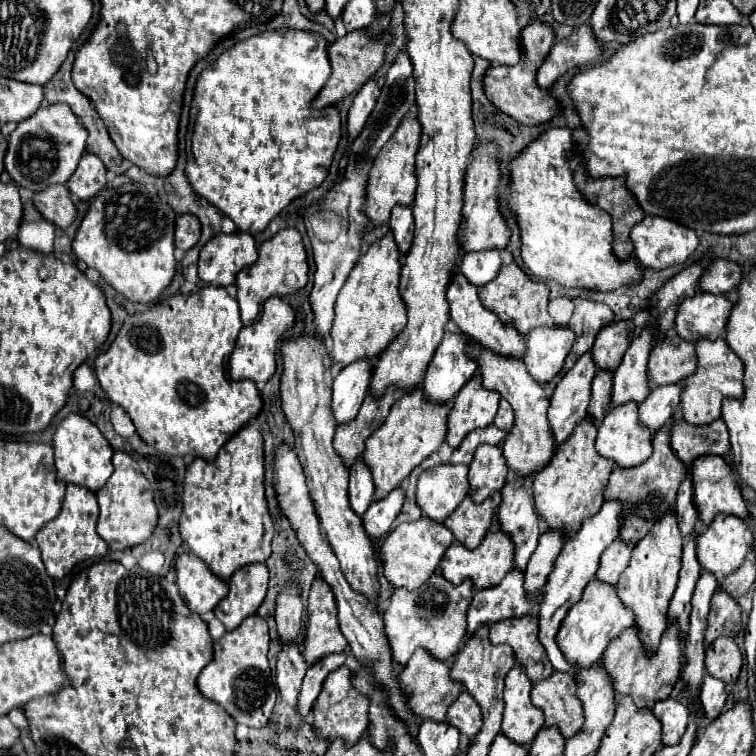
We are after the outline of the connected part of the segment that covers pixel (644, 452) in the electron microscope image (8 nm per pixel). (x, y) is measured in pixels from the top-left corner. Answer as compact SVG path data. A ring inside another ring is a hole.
M626 402L626 404L614 406L612 410L606 412L606 416L604 416L604 420L602 420L600 428L598 428L596 450L604 458L614 460L616 464L620 464L624 468L636 466L636 464L642 464L642 462L648 460L648 456L652 452L652 432L638 418L638 404L636 402Z

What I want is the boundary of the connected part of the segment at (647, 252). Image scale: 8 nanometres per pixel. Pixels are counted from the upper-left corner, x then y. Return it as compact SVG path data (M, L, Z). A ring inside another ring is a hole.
M646 216L638 226L632 228L630 238L634 242L634 256L640 260L640 264L656 270L662 270L674 264L684 264L688 256L698 248L698 236L694 230L662 216Z

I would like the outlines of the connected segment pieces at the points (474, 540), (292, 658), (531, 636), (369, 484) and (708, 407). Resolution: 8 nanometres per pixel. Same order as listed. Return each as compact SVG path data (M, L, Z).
M466 496L462 504L454 510L454 514L446 518L444 524L466 548L476 548L486 536L492 520L494 520L492 498L484 500L482 504L476 504L470 496Z
M298 646L282 648L278 654L278 666L276 666L276 684L280 690L280 698L290 704L292 708L298 708L298 698L302 690L302 680L308 670L306 660L302 658Z
M538 616L500 620L490 628L490 642L510 644L532 682L546 680L554 672L554 666L550 664L546 650L538 640L538 632Z
M358 458L350 468L350 506L360 516L372 504L374 498L374 478L368 464Z
M700 340L696 344L696 356L698 356L698 368L688 378L686 388L682 390L682 416L690 424L710 424L720 418L722 400L742 400L744 398L744 366L742 360L732 352L732 348L722 340Z

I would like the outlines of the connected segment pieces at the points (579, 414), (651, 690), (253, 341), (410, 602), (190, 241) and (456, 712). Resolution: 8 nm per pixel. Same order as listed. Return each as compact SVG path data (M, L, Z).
M586 352L576 360L574 368L570 368L558 382L548 408L548 420L556 444L568 440L574 426L588 414L586 408L590 402L594 376L596 376L596 364L592 354Z
M676 622L668 624L668 628L662 634L662 642L658 646L658 652L648 654L644 650L644 644L640 640L640 628L638 626L630 626L626 628L620 636L616 636L610 646L606 648L602 662L606 666L606 670L610 672L610 676L614 678L614 688L620 696L630 694L634 698L634 702L638 704L638 708L644 706L652 706L658 700L664 700L672 694L678 676L680 676L680 668L682 668L682 660L684 660L684 652L682 652L682 636L680 636L680 626Z
M278 296L268 298L262 308L262 316L254 324L244 326L242 332L238 334L236 348L230 356L230 366L228 366L228 374L232 376L232 380L246 380L248 378L254 382L268 382L276 372L276 354L278 354L280 342L292 330L294 322L296 322L296 312L292 310L290 304L286 304Z
M442 574L430 576L430 580L426 580L426 584L422 584L422 588L414 592L396 588L390 598L390 606L384 612L386 636L392 646L394 662L406 664L418 646L428 648L432 656L440 660L448 660L450 656L454 656L450 652L458 650L458 646L462 646L462 640L466 640L466 614L472 604L472 596L472 580L464 580L462 584L454 586Z
M184 214L176 220L176 248L190 250L200 238L200 220L192 214Z
M462 692L458 700L448 708L446 720L472 740L482 728L482 710L474 700L474 696L470 696L468 692Z

